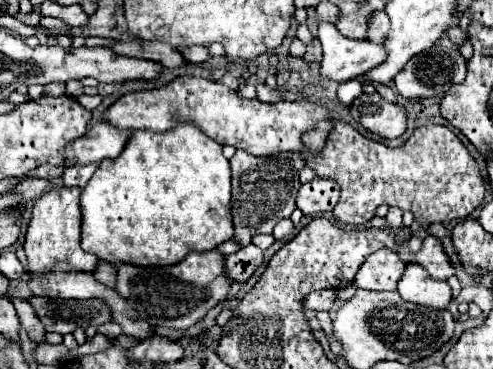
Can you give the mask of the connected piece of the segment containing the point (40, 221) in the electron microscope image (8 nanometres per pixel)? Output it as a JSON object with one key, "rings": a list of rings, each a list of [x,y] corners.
{"rings":[[[54,188],[40,196],[40,200],[32,208],[32,218],[26,232],[24,252],[28,258],[28,276],[38,278],[44,270],[50,270],[54,264],[64,262],[74,266],[74,270],[94,272],[98,258],[80,248],[80,194],[76,188]]]}

